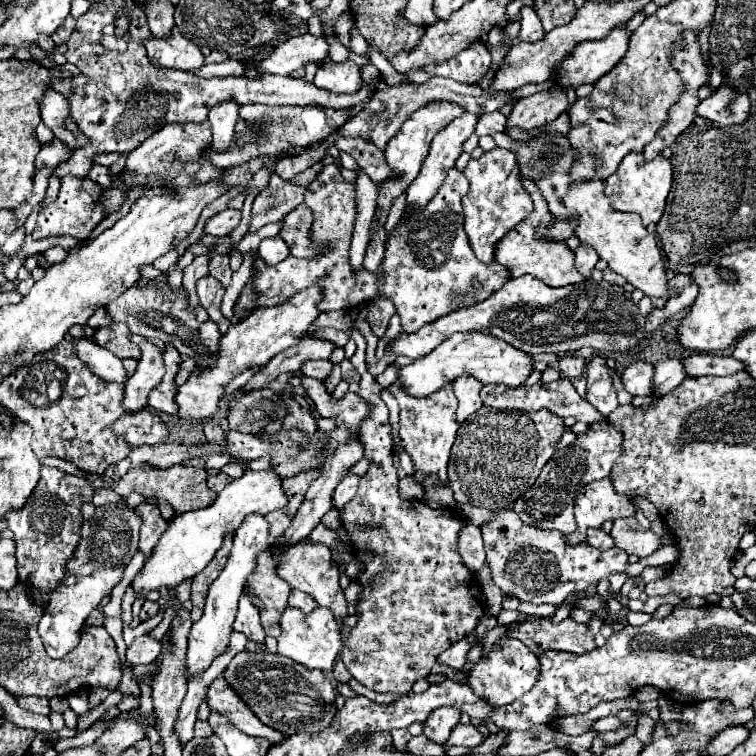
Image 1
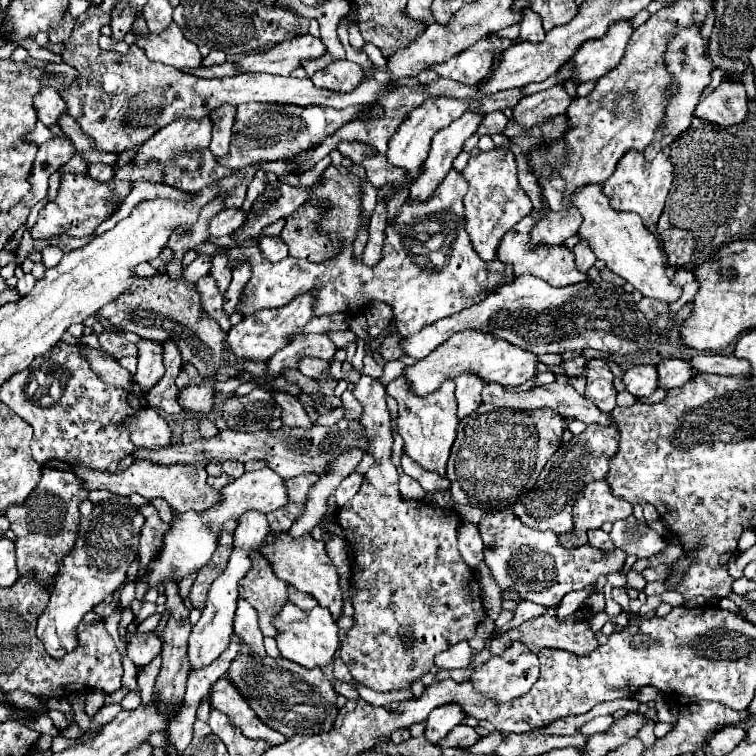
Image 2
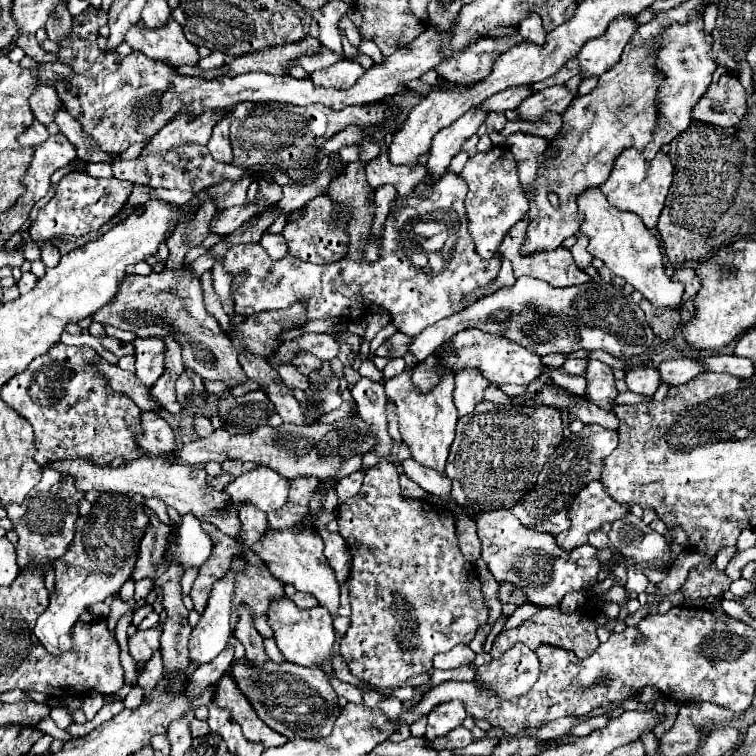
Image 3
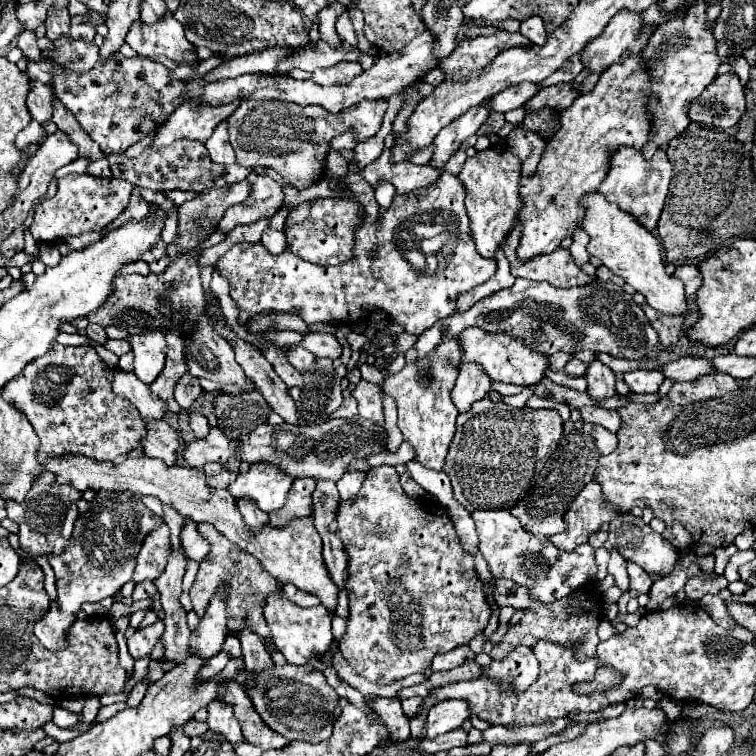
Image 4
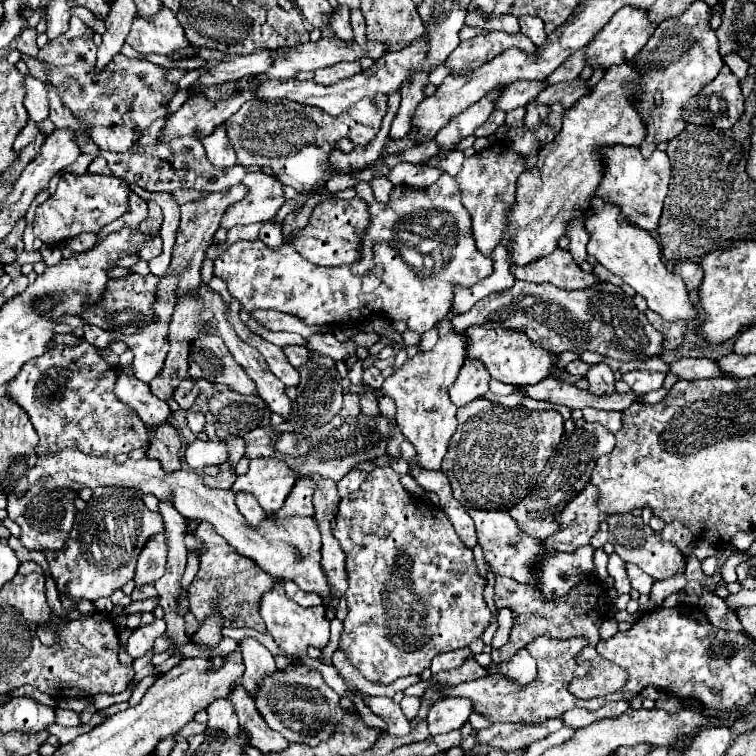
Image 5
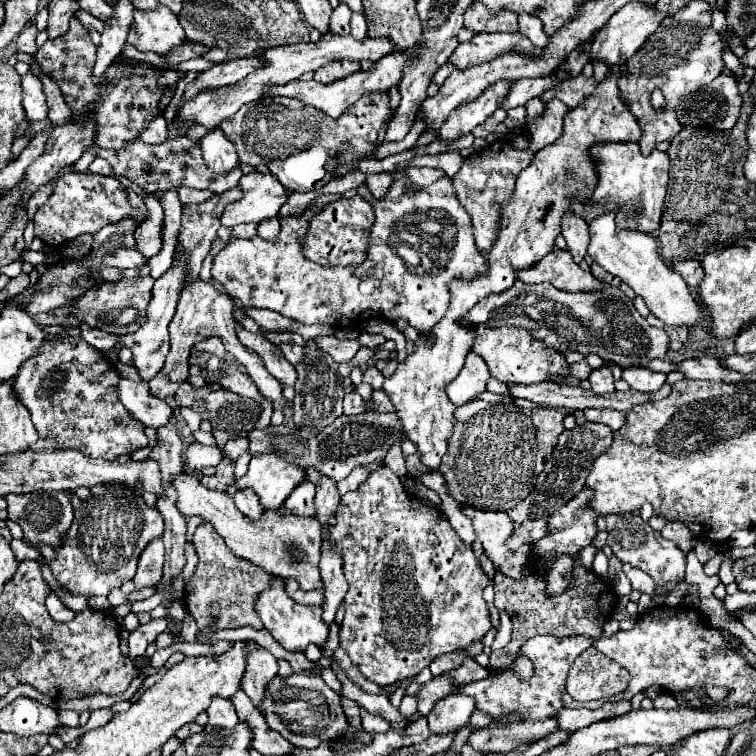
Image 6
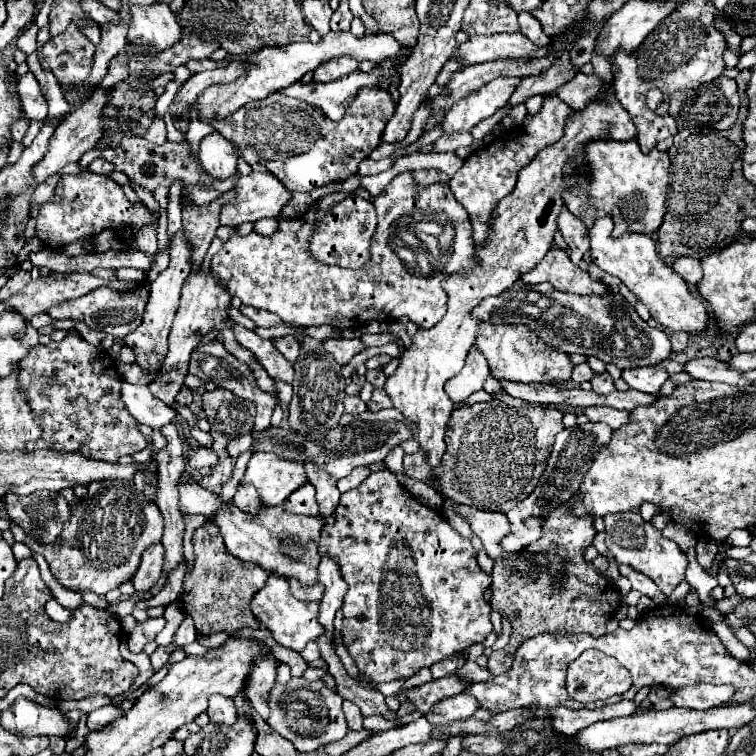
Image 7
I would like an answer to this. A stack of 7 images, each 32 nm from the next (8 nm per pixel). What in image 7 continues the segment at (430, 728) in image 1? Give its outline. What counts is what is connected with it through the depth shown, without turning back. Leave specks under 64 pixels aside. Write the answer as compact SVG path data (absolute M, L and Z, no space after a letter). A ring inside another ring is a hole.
M460 694L448 700L440 700L440 704L434 704L426 718L432 724L448 724L454 720L470 718L478 708L480 704L476 704L476 698L472 698L472 694Z

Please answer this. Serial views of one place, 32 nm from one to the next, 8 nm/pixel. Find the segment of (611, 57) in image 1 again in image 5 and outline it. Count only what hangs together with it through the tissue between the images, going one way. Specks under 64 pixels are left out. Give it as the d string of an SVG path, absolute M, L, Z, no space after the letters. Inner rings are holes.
M624 6L624 8L620 8L610 18L610 22L594 36L594 40L588 44L588 48L586 48L586 60L588 60L588 64L592 68L596 68L596 66L610 68L614 64L622 64L624 60L632 58L634 54L638 54L642 50L642 46L654 34L656 26L658 26L656 22L648 20L648 10L636 8L636 6Z

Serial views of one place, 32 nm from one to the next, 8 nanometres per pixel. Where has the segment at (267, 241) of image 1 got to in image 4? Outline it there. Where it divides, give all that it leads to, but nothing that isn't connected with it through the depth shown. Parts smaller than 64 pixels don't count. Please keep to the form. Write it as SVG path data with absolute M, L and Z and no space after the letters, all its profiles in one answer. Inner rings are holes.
M270 226L262 232L262 240L260 240L272 254L280 254L286 248L286 236L282 230L272 230Z

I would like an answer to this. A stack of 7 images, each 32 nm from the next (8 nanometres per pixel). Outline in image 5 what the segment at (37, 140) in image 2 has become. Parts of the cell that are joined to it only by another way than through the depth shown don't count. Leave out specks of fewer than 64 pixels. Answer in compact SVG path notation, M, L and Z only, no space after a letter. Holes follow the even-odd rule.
M30 120L30 122L24 126L24 130L16 136L14 150L16 150L16 152L20 152L22 148L26 148L26 144L30 144L30 142L36 138L36 134L38 134L38 128L36 128L36 124Z

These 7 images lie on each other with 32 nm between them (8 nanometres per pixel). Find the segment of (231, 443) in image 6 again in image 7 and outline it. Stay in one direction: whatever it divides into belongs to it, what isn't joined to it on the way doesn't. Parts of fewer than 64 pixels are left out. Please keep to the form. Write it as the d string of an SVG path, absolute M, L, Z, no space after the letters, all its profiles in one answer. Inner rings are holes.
M244 434L244 436L236 438L236 440L232 440L232 444L228 444L228 454L232 458L238 458L242 452L246 452L246 450L252 448L252 442L254 442L252 434Z

